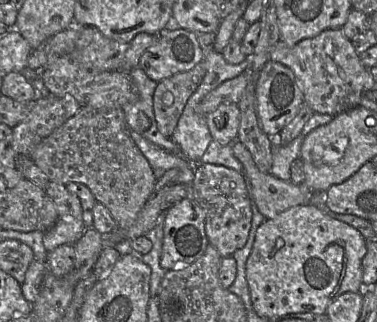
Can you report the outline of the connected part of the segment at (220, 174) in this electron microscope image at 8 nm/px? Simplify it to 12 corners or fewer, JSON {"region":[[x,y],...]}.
{"region":[[198,163],[188,198],[222,258],[246,244],[252,200],[241,171]]}

